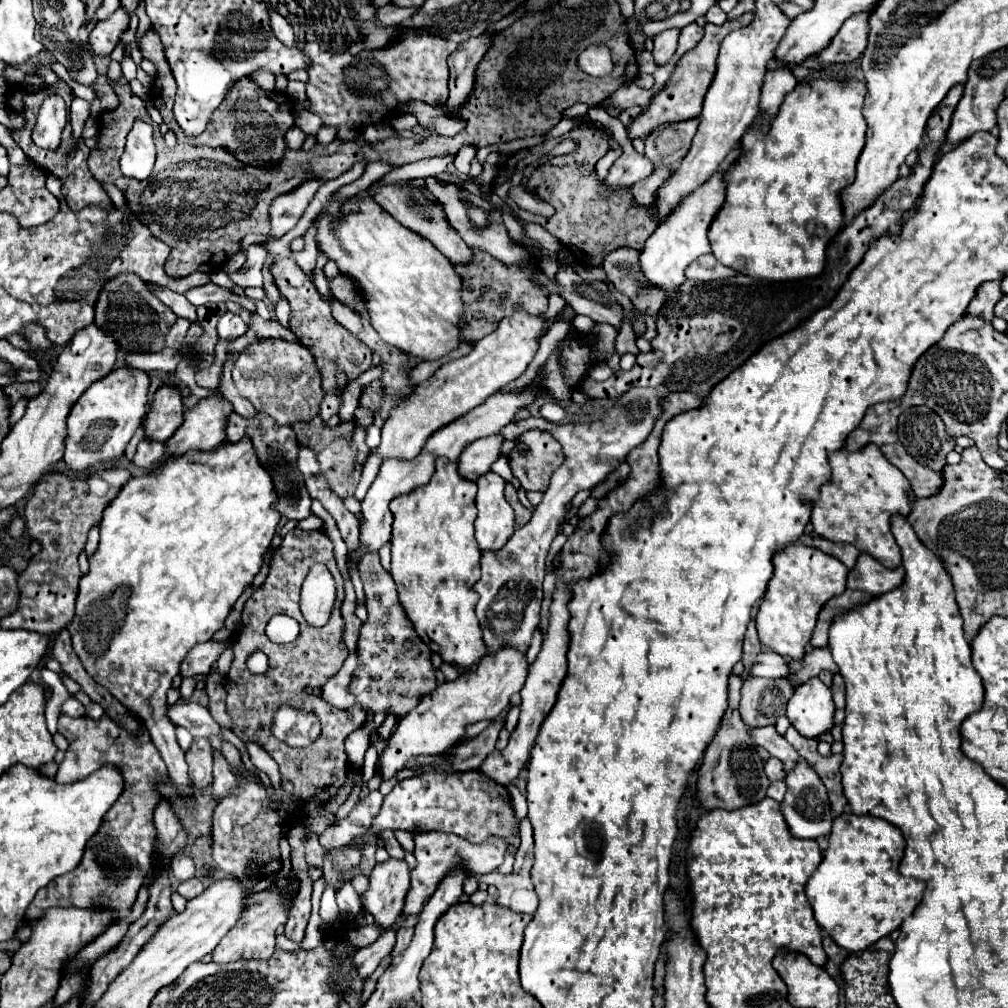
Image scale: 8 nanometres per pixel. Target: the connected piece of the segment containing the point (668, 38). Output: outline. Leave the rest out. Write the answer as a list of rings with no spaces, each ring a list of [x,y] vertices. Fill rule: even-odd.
[[[672,28],[672,30],[664,30],[662,34],[658,34],[658,36],[654,38],[654,50],[652,50],[652,56],[654,56],[656,66],[666,66],[666,64],[670,62],[672,54],[676,52],[678,34],[680,34],[680,30]]]

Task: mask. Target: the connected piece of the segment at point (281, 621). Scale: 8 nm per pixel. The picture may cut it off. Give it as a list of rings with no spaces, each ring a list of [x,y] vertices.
[[[276,614],[266,626],[266,636],[276,644],[288,644],[298,636],[298,622],[290,616]]]

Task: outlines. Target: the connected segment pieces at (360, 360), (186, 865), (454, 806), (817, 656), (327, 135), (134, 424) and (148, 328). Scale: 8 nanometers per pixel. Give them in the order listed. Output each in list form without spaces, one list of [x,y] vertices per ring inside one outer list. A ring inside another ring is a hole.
[[[292,258],[274,260],[272,266],[270,266],[270,272],[274,276],[274,282],[276,282],[280,294],[284,294],[288,298],[290,306],[292,306],[292,314],[290,314],[292,334],[296,334],[300,344],[304,344],[312,352],[312,356],[316,358],[316,364],[318,364],[318,370],[320,370],[320,376],[322,376],[324,394],[342,396],[346,386],[340,388],[338,382],[336,382],[336,376],[332,376],[332,362],[336,364],[338,370],[342,370],[346,374],[348,382],[352,382],[362,372],[372,368],[372,350],[364,342],[360,342],[356,336],[352,336],[342,324],[338,324],[334,320],[330,304],[320,298],[314,284],[310,282],[310,278],[296,266],[296,262]]]
[[[186,850],[180,852],[180,856],[176,856],[176,860],[172,860],[172,864],[170,864],[170,872],[178,880],[192,878],[194,876],[194,860],[192,860],[192,856]]]
[[[480,770],[467,772],[428,772],[410,776],[398,782],[384,798],[380,814],[374,818],[372,828],[376,834],[384,828],[408,830],[412,834],[440,830],[456,834],[472,844],[482,844],[488,838],[502,838],[508,846],[520,834],[518,818],[504,786],[488,780]]]
[[[820,648],[808,650],[802,660],[790,660],[788,668],[790,668],[790,674],[786,676],[786,680],[792,686],[808,682],[810,678],[818,676],[820,670],[838,672],[838,666],[834,664],[834,660],[832,660],[832,656],[830,656],[830,652],[826,648],[824,650],[820,650]]]
[[[323,124],[316,135],[316,140],[321,144],[328,145],[330,142],[336,139],[336,134],[336,128]]]
[[[118,368],[106,378],[94,382],[72,406],[66,422],[68,436],[64,440],[64,464],[68,470],[82,472],[92,466],[108,466],[112,460],[124,456],[124,448],[142,424],[142,416],[148,410],[150,378],[142,370]]]
[[[132,272],[104,282],[94,312],[94,324],[118,342],[118,352],[162,352],[164,338],[178,320],[178,316],[168,306],[162,306],[162,302],[148,290],[146,282]]]

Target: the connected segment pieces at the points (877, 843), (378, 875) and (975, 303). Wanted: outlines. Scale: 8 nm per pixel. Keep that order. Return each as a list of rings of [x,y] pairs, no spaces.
[[[840,814],[834,818],[830,846],[806,884],[806,896],[820,926],[848,952],[858,952],[894,932],[922,900],[926,882],[900,872],[904,836],[876,816]]]
[[[380,862],[370,874],[370,890],[362,894],[360,900],[364,910],[368,910],[382,928],[388,928],[402,914],[408,888],[410,868],[406,862]]]
[[[1000,280],[984,282],[984,284],[980,286],[980,290],[976,292],[976,296],[972,298],[972,302],[968,304],[966,314],[992,322],[992,318],[994,318],[994,306],[996,306],[996,302],[998,302],[1000,298],[1002,298]]]

